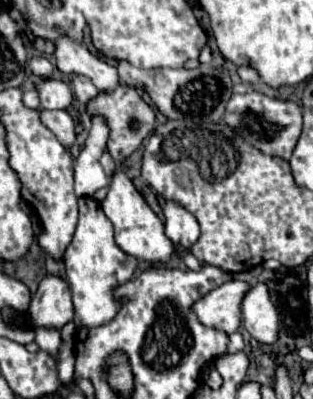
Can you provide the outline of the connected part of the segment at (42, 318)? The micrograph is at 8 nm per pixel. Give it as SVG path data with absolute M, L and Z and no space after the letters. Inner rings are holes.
M48 274L40 282L40 286L30 302L28 316L30 316L30 324L34 328L38 328L38 326L62 328L66 322L70 322L74 316L70 284L60 276Z

